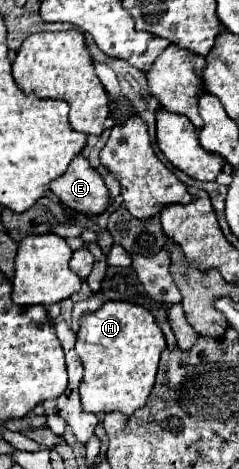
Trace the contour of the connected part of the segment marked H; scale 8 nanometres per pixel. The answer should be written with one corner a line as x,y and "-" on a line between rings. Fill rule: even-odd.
107,301
95,313
87,313
81,319
83,319
83,323
79,325
75,351
85,369
83,381
79,385
83,409
89,413
119,411
123,415
133,415
133,411
137,411
139,407
143,407
147,403
151,387
155,383
159,355
165,347
165,337
163,337
161,329
157,327
153,315
145,307
127,303
127,301

